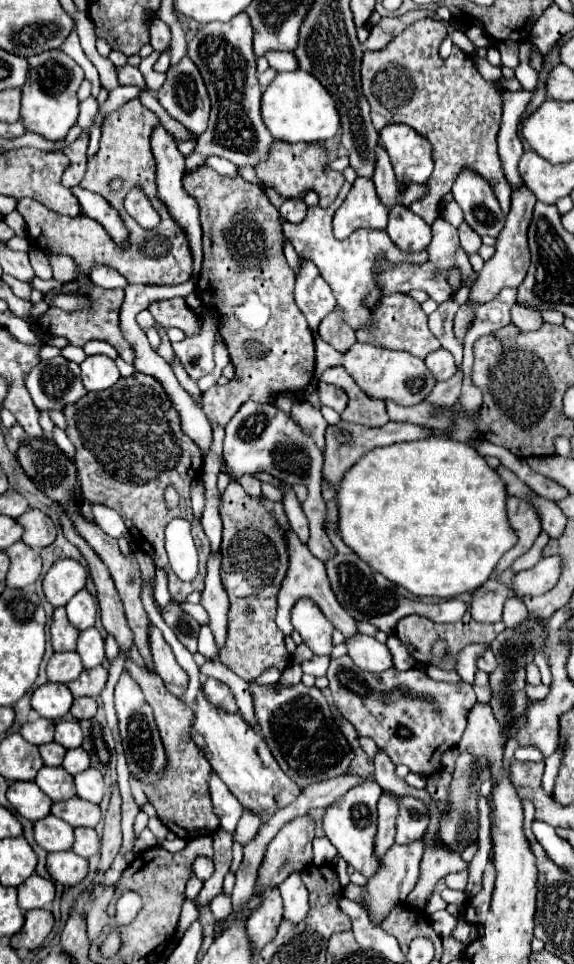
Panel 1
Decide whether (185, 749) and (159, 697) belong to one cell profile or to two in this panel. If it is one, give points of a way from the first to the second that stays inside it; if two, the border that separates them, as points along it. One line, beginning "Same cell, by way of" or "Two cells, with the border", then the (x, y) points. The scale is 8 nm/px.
Same cell, by way of (181, 721)

